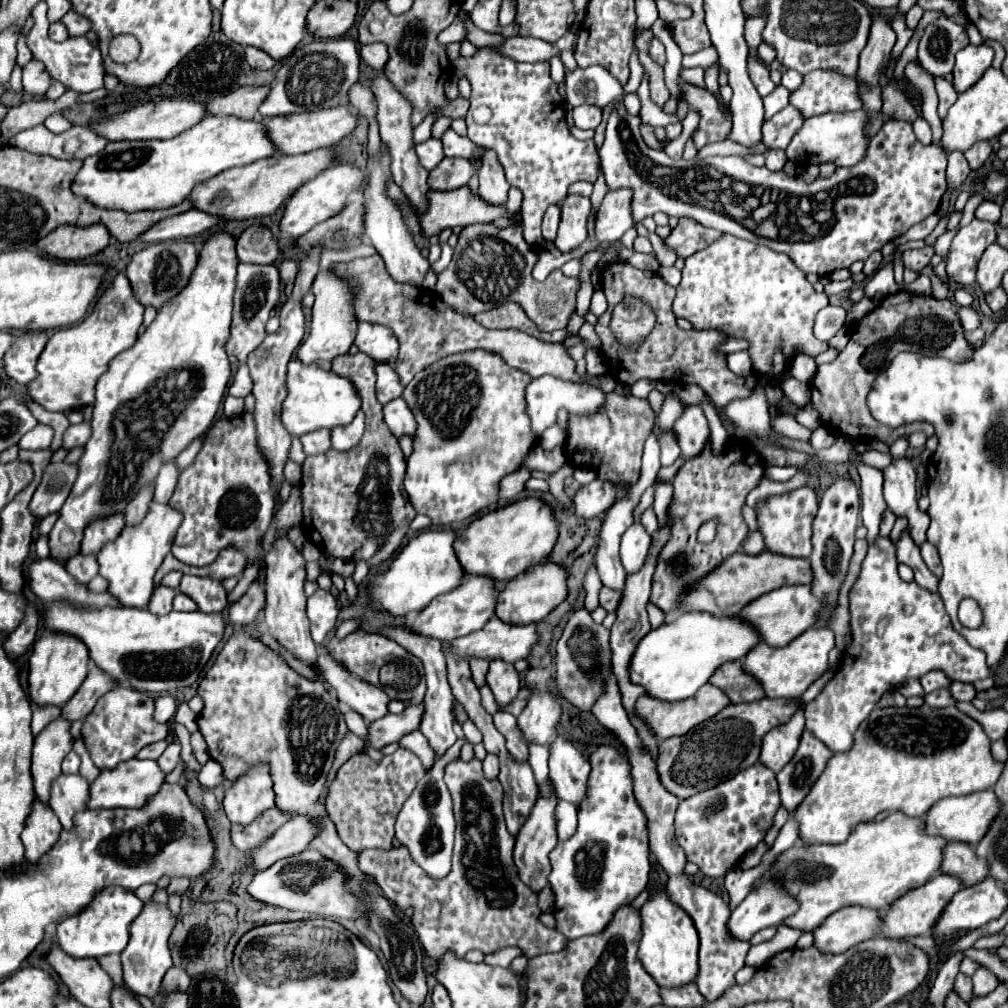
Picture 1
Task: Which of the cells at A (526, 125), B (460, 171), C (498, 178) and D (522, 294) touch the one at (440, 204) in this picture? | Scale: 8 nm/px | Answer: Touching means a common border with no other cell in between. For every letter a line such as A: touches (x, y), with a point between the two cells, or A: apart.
A: touches (521, 217)
B: touches (447, 189)
C: touches (488, 202)
D: touches (475, 223)

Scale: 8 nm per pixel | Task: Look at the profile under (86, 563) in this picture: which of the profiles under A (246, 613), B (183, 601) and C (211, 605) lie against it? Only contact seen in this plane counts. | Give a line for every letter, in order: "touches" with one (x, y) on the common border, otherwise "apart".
A: apart
B: apart
C: apart

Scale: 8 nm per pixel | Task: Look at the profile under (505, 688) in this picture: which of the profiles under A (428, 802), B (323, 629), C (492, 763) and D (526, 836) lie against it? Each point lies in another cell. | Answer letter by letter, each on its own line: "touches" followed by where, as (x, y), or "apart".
A: apart
B: apart
C: apart
D: apart

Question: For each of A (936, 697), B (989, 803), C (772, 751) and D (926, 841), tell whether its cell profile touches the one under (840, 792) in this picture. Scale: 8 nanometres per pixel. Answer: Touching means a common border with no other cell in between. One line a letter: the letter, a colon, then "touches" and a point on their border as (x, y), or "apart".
A: touches (937, 707)
B: touches (955, 796)
C: apart
D: touches (838, 842)

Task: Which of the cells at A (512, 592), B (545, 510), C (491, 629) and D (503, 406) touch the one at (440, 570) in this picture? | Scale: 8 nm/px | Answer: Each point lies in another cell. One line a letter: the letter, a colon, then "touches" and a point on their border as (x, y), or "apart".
A: apart
B: touches (457, 555)
C: apart
D: touches (440, 527)

